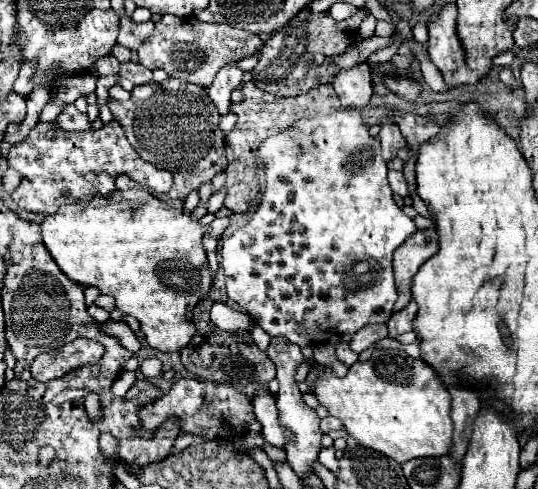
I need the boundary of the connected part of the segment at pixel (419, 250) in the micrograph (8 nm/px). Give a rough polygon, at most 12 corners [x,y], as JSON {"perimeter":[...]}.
{"perimeter":[[434,228],[416,230],[394,252],[398,300],[412,300],[412,278],[438,252]]}

